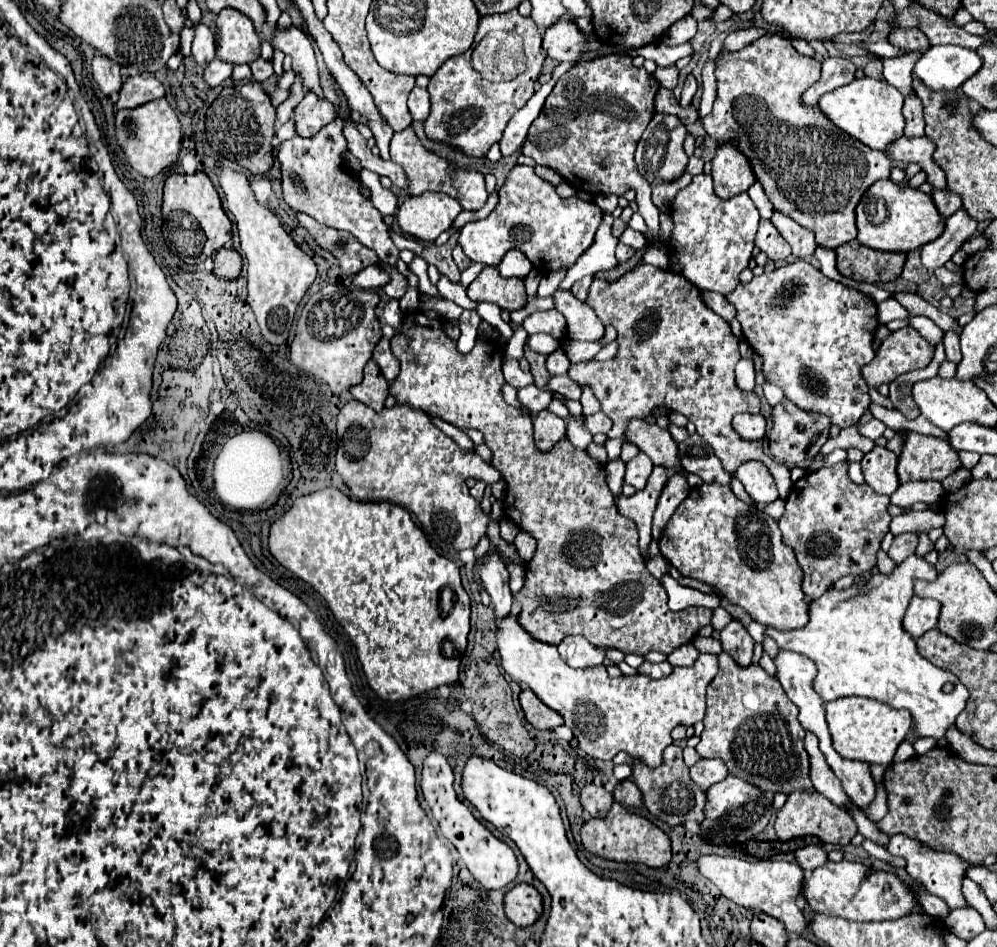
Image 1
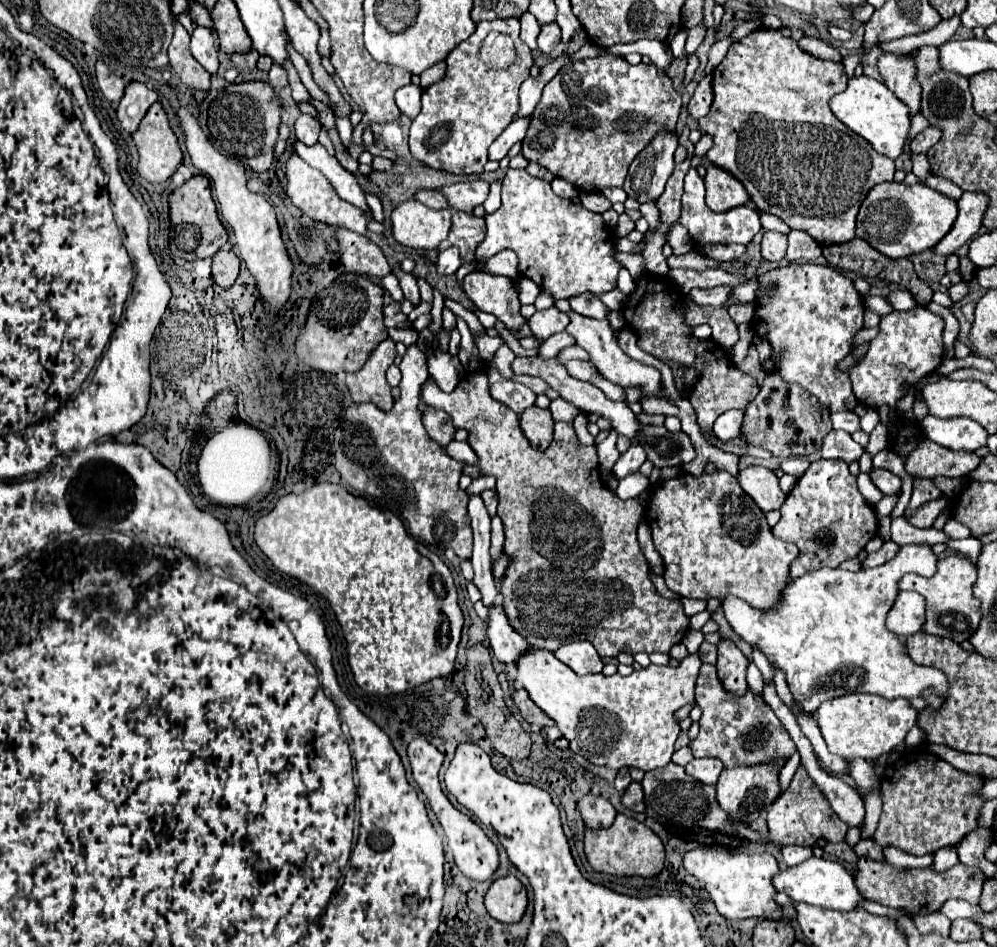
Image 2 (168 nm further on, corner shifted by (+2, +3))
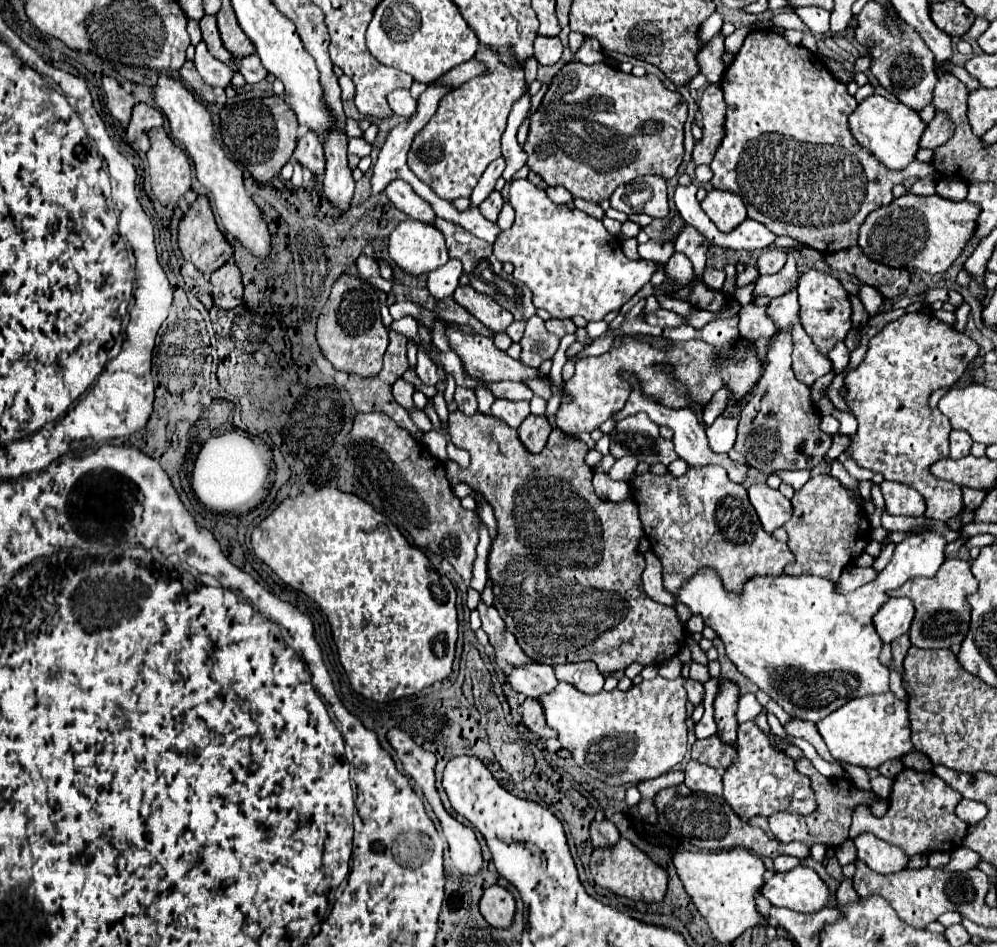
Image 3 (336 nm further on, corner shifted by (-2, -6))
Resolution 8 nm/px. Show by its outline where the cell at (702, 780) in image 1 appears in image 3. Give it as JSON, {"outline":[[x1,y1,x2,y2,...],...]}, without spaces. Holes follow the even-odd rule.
{"outline":[[690,761,686,765,686,781,692,791,702,791,708,795,722,795,724,783,722,773,718,769,712,769,710,765,702,765,696,761]]}

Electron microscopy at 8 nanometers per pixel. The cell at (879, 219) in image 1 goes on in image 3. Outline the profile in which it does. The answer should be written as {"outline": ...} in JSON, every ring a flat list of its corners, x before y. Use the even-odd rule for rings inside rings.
{"outline":[[902,195,888,207,872,211,860,227,860,249,878,263,904,269,920,269,924,273,942,273,960,255,974,233,974,223,980,213,978,205,968,201,948,201,940,195]]}

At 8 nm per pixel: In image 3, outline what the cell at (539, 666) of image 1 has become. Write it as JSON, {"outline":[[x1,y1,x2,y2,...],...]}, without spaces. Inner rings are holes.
{"outline":[[654,677,650,681,642,681,638,685,632,685,628,691,600,691,594,695,580,693,576,687,570,687,570,683,558,683,550,695,542,695,540,705,544,709,546,721,552,729,558,731,558,739,564,749,572,753,572,759,594,779,600,779,608,785,630,785,640,783,644,779,654,779,670,771,674,765,678,765,684,759,686,753,686,703,688,695,684,689,686,679,664,679]]}

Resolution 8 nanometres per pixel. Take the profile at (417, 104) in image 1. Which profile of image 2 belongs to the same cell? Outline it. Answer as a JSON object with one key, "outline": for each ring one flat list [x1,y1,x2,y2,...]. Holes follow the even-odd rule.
{"outline":[[414,84,398,88,394,94,394,100,396,100,400,112,406,114,408,118,416,118,418,110,420,110,420,94,422,94,420,86,414,86]]}

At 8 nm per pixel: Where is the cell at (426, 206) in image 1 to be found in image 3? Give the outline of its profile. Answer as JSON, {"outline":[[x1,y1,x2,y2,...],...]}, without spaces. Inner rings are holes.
{"outline":[[406,219,388,237,390,259,412,275,430,273,448,261,446,239,432,223]]}

